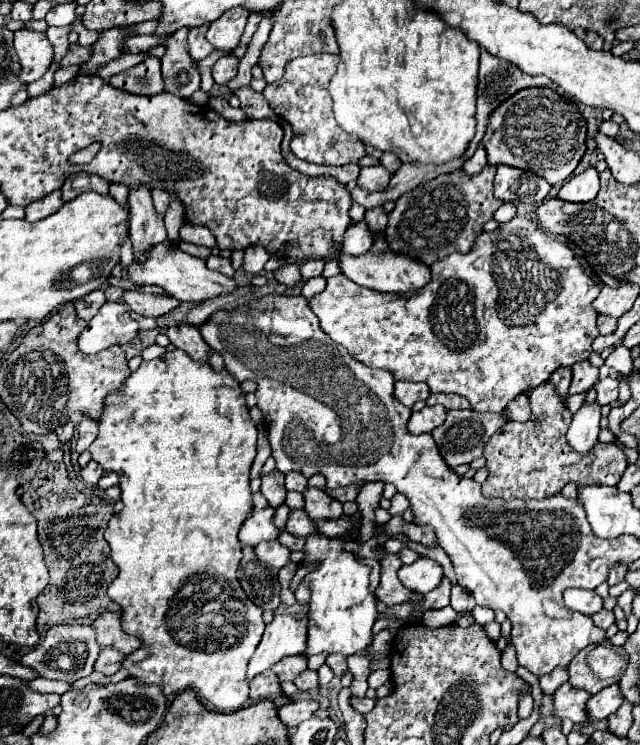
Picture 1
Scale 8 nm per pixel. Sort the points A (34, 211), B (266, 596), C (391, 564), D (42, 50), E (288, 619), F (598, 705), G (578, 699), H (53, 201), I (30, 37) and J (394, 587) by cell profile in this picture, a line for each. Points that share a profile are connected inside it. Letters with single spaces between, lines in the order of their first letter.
A H
B
C J
D I
E
F
G

